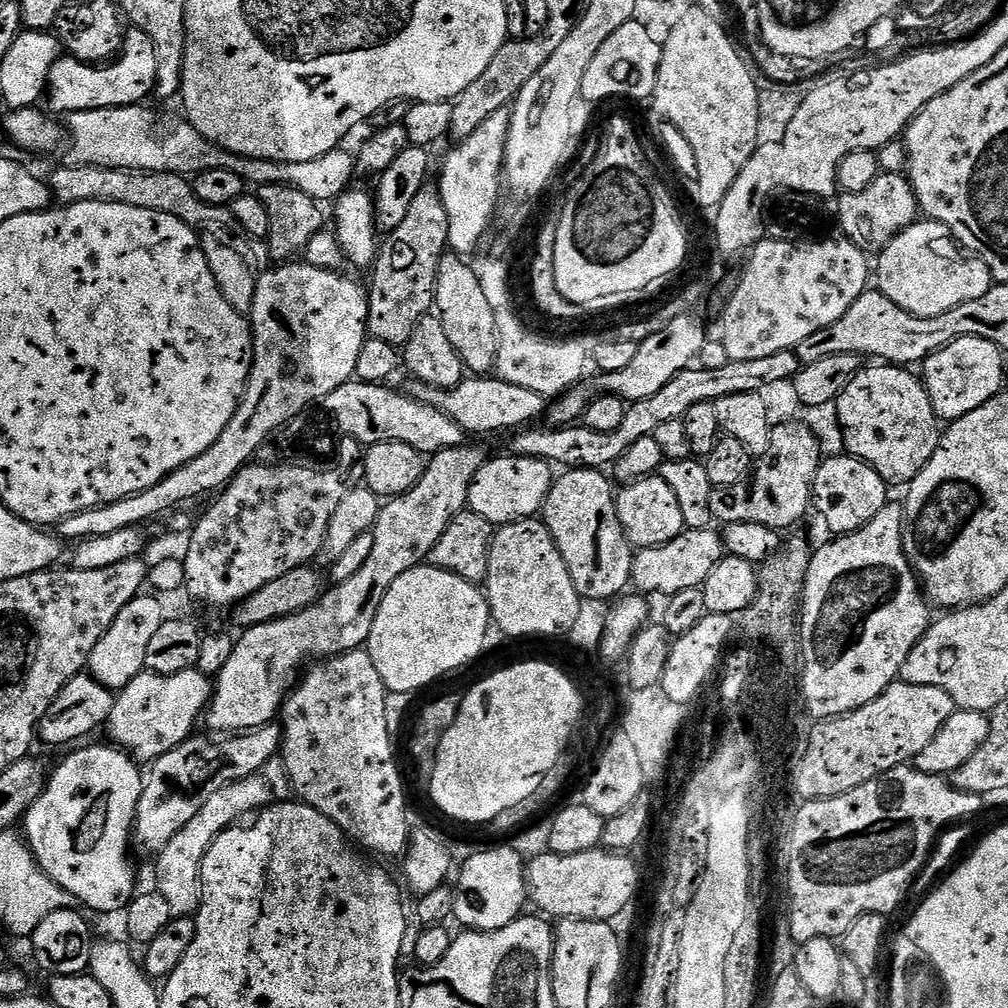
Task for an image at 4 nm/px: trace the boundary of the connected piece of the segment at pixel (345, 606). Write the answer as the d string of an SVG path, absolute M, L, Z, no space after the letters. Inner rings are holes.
M468 447L443 448L441 452L435 453L425 463L423 471L417 476L416 483L411 488L400 493L399 496L385 499L381 503L380 512L377 513L376 521L372 523L370 529L373 536L370 556L350 578L335 581L329 592L328 589L321 591L320 597L314 603L294 614L270 622L255 624L253 628L243 629L239 633L240 640L238 636L238 639L233 643L230 658L222 666L222 670L215 673L212 699L209 700L202 717L203 723L205 725L208 723L213 728L213 730L211 729L213 733L235 734L245 732L247 728L257 728L263 724L273 723L277 719L288 693L297 683L298 673L309 661L313 658L336 656L339 652L352 652L355 648L367 645L370 609L373 607L374 601L403 572L417 567L425 559L428 549L432 548L434 542L444 532L449 520L459 512L465 511L468 503L468 481L484 465L486 459L486 453L482 449Z

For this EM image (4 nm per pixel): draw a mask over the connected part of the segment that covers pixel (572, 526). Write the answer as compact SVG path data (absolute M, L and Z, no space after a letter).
M569 468L561 471L553 479L542 507L544 525L550 530L562 554L562 562L566 562L566 570L570 570L570 578L574 582L577 594L585 601L608 599L611 601L619 597L629 587L632 576L634 549L624 537L624 531L616 517L613 481L611 479L608 481L604 474L595 468Z

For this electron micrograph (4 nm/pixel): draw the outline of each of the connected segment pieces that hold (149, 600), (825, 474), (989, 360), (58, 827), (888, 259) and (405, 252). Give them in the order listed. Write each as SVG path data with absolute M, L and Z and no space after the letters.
M141 594L135 600L131 600L118 614L118 618L114 618L103 638L94 646L86 668L104 688L113 690L125 688L139 672L145 671L146 646L150 646L154 630L158 630L158 626L162 626L162 622L166 619L163 606L155 599L159 600L155 595Z
M841 454L821 459L818 470L812 479L812 499L814 512L824 519L826 527L836 536L846 536L850 532L866 527L890 503L890 485L883 480L866 462L857 456Z
M959 336L954 342L950 342L937 352L932 352L922 362L922 383L928 391L930 406L934 406L934 414L937 421L951 422L978 410L986 402L1000 395L1004 384L1004 356L1005 353L994 342L977 336Z
M103 743L92 744L89 748L77 747L75 750L72 750L77 750L77 752L70 753L53 772L51 769L44 785L44 792L30 805L22 817L22 825L24 824L22 832L28 841L28 847L32 849L32 857L40 863L40 868L55 884L62 886L70 894L74 894L76 901L81 905L85 904L85 906L83 905L85 909L93 908L96 912L112 912L115 908L123 909L138 888L138 885L136 885L136 872L132 869L131 858L128 857L128 844L130 848L132 825L136 819L136 803L142 790L142 772L138 767L137 761L133 760L127 752L113 746L111 743Z
M921 219L908 228L896 233L883 248L879 249L880 261L874 264L875 287L890 302L902 306L915 316L937 316L946 314L946 310L954 310L954 306L962 306L962 302L970 302L982 298L994 287L994 281L986 262L971 254L965 254L960 245L952 239L952 232L937 220Z
M421 187L395 228L387 229L385 236L388 237L379 241L370 268L372 289L369 287L366 292L367 335L397 346L403 346L417 322L429 315L434 304L436 270L448 244L448 219L444 203L440 201L439 191L435 187L428 187Z

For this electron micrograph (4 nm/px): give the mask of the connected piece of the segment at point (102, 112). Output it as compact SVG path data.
M143 103L78 110L66 116L68 132L72 135L71 159L77 164L89 164L99 168L128 168L132 172L165 172L194 178L206 170L230 170L252 186L285 184L300 190L317 202L333 201L352 182L354 156L344 146L331 148L310 162L274 162L236 156L210 142L187 118L175 120L172 116L159 116Z

